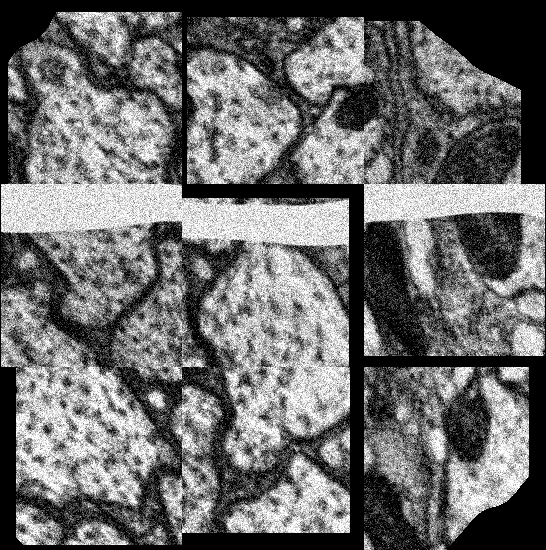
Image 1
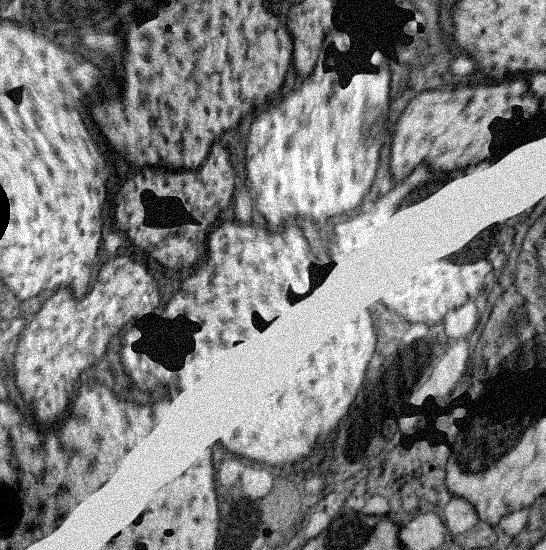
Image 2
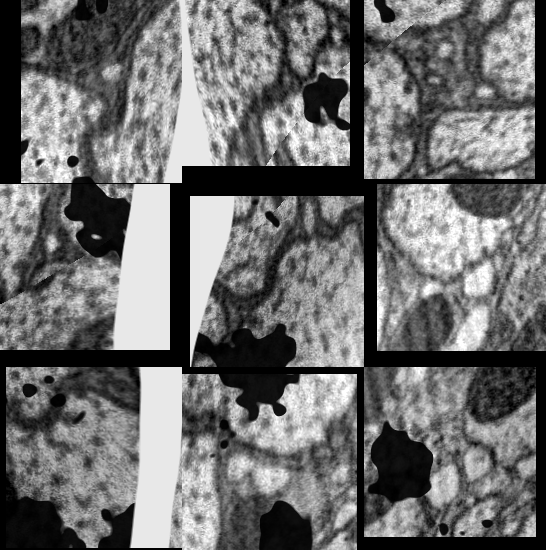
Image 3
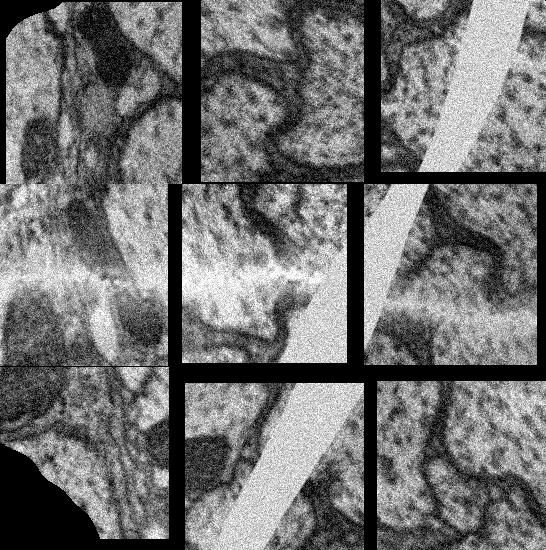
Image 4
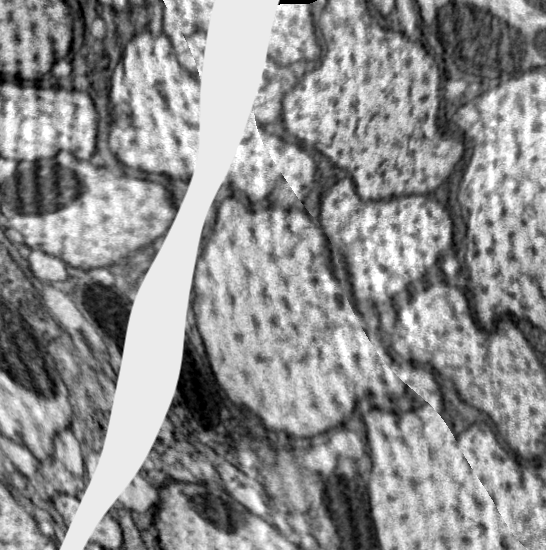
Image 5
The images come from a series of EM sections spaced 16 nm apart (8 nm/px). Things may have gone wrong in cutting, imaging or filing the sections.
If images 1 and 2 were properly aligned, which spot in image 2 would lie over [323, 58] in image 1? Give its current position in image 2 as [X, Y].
[448, 115]

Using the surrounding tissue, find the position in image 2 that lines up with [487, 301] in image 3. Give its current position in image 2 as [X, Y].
[466, 340]

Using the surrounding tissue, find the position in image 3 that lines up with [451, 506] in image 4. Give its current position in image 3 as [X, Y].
[313, 30]

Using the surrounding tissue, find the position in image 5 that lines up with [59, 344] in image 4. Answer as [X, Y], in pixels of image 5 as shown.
[23, 323]

